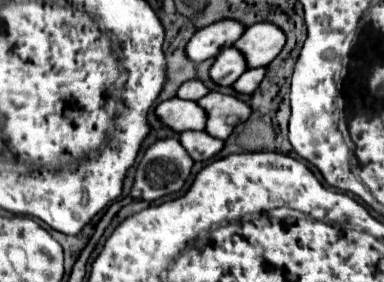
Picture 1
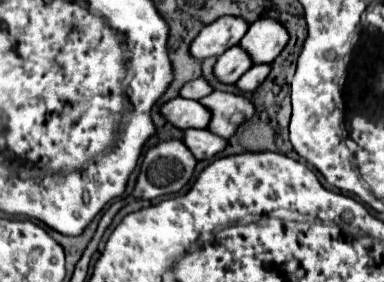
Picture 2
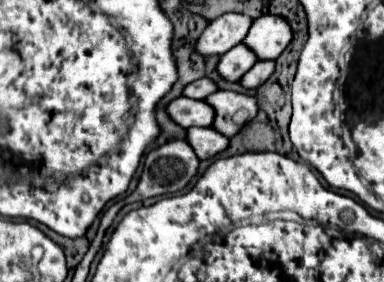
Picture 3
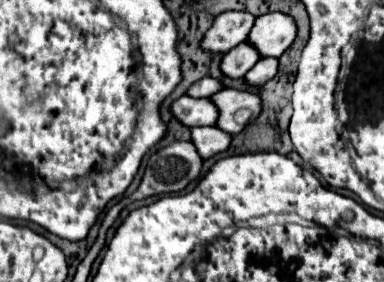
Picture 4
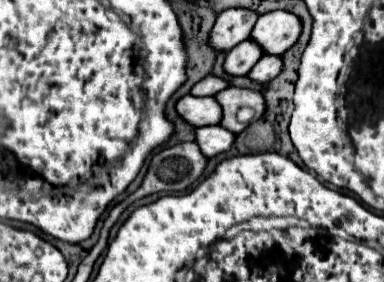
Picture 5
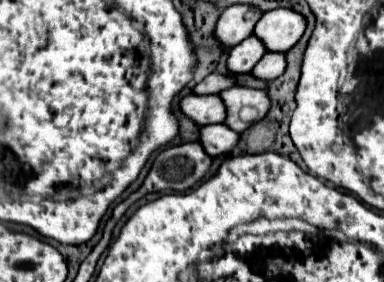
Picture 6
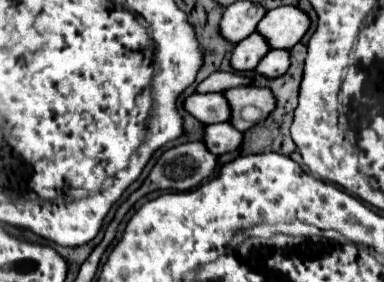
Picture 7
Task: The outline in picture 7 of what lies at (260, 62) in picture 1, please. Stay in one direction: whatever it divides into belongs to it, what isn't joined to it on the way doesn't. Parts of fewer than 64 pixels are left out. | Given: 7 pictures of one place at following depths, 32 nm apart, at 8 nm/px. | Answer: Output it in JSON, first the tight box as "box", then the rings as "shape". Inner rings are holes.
{"box":[256,6,310,50],"shape":[[[280,6],[268,10],[258,22],[256,32],[272,50],[290,50],[308,30],[310,20],[294,6]]]}

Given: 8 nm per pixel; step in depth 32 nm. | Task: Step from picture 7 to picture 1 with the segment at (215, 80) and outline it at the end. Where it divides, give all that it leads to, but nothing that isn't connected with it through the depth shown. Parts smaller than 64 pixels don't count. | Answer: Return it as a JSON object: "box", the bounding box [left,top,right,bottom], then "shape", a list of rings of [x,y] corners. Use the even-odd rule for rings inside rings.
{"box":[176,80,208,100],"shape":[[[188,80],[186,84],[182,84],[180,88],[178,88],[178,92],[176,92],[176,96],[178,98],[182,98],[182,96],[194,96],[194,98],[182,98],[182,100],[200,100],[202,96],[206,96],[208,94],[208,88],[200,82],[200,80]]]}

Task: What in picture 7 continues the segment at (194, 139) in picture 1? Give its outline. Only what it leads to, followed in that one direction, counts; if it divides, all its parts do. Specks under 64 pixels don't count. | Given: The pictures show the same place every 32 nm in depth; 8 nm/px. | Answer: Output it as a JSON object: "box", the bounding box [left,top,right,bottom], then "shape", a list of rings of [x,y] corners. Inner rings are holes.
{"box":[204,122,242,156],"shape":[[[228,122],[212,124],[204,128],[204,144],[216,156],[236,150],[240,142],[242,142],[242,134],[236,128],[232,128]]]}

